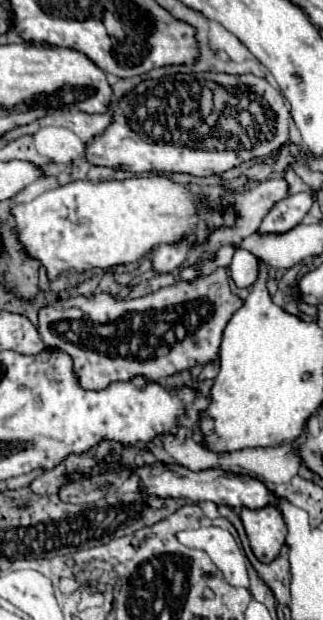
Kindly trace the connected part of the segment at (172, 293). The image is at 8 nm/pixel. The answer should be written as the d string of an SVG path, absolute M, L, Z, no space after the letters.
M216 269L214 273L210 275L198 275L194 277L194 281L182 281L178 279L174 285L170 287L162 287L158 289L156 293L152 295L146 295L146 297L140 297L140 299L126 299L126 301L118 301L114 299L112 295L108 293L98 293L98 295L90 295L90 297L84 297L84 295L76 295L76 297L68 297L68 299L58 299L46 307L42 307L38 311L38 331L40 331L40 337L42 341L46 343L46 347L50 349L62 349L66 351L72 359L74 359L74 371L80 379L80 385L84 389L92 389L92 391L98 391L98 389L104 389L108 383L112 381L126 381L126 379L132 379L134 375L142 375L146 377L148 381L158 381L166 375L172 375L176 371L182 371L182 369L190 369L194 367L196 363L208 363L208 361L214 361L218 357L218 347L220 347L220 341L222 341L222 331L226 327L226 323L230 321L230 317L242 307L242 299L232 295L230 287L228 287L228 273L226 269Z

